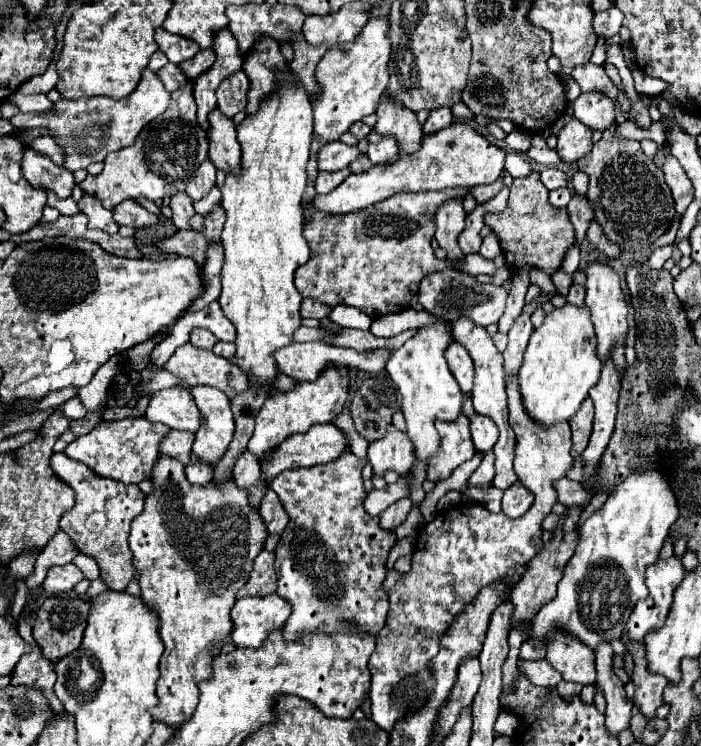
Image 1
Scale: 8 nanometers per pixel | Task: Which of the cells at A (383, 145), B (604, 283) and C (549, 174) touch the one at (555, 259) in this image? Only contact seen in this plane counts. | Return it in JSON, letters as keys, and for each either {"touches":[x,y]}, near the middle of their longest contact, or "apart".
{"A":"apart","B":"apart","C":{"touches":[542,181]}}

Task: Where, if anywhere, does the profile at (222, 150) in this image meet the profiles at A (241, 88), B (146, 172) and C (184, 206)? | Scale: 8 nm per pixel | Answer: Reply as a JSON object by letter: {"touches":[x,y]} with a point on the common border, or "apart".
{"A":{"touches":[223,113]},"B":{"touches":[207,143]},"C":"apart"}

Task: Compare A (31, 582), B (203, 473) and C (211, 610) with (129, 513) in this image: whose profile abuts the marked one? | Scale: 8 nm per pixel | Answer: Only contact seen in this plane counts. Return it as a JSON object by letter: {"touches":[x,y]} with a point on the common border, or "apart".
{"A":{"touches":[70,539]},"B":"apart","C":{"touches":[129,535]}}

